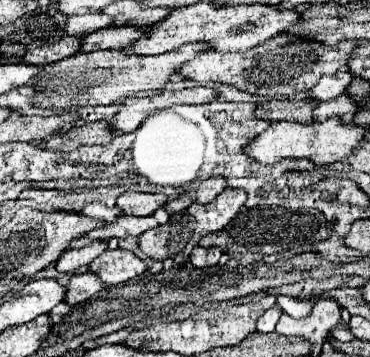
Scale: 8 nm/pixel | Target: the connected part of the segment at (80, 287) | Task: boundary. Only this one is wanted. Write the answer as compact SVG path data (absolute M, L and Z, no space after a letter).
M86 271L86 273L76 273L70 277L70 281L66 283L66 295L64 295L64 303L74 307L82 301L88 301L92 295L96 295L102 289L102 281Z

